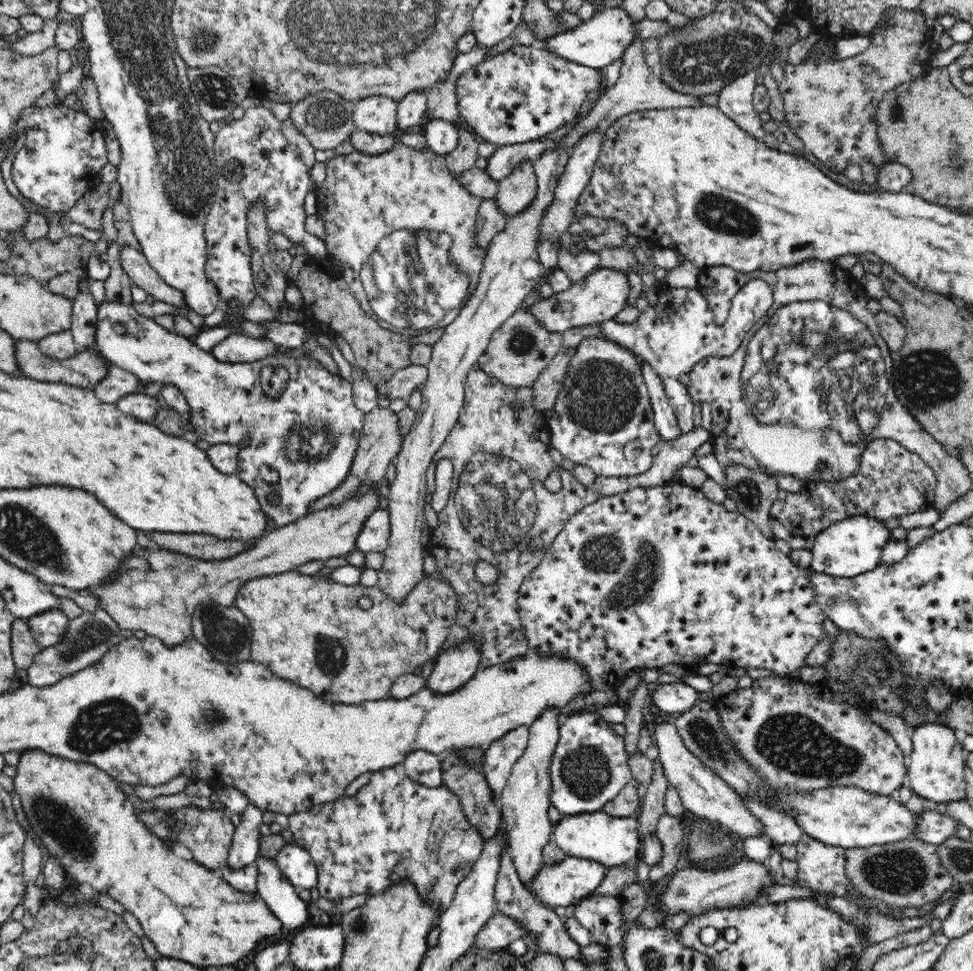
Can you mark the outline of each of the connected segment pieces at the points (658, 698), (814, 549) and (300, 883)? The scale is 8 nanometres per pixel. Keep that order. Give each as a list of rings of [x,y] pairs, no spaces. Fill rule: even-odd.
[[[672,682],[653,688],[649,702],[658,710],[674,714],[674,712],[682,713],[690,710],[690,707],[700,700],[699,697],[700,692],[692,686],[686,683]]]
[[[857,515],[833,523],[818,534],[811,547],[811,568],[817,573],[827,574],[838,578],[852,578],[859,574],[874,570],[880,563],[882,549],[890,541],[892,530],[884,521],[876,518]]]
[[[286,844],[274,859],[294,888],[310,891],[317,886],[317,866],[311,854],[301,846]]]

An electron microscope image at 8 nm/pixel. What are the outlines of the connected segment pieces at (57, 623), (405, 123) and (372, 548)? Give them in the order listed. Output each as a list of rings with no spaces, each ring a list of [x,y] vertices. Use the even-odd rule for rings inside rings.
[[[53,610],[37,614],[28,620],[36,642],[42,649],[56,646],[65,640],[70,620],[63,611]]]
[[[412,90],[397,101],[397,127],[399,133],[407,132],[409,128],[422,124],[427,117],[427,91]]]
[[[376,509],[364,522],[355,548],[366,554],[368,552],[384,552],[389,543],[391,525],[386,509]]]

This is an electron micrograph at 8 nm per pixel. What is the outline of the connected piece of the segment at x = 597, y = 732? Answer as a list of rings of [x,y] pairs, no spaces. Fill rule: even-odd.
[[[575,711],[559,724],[559,742],[552,754],[549,768],[551,804],[563,815],[592,813],[602,810],[630,781],[633,780],[625,749],[625,738],[618,736],[598,713]]]

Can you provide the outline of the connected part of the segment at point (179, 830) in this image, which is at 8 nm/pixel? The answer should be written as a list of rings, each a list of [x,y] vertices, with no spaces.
[[[186,805],[174,810],[166,810],[168,836],[163,838],[169,844],[183,844],[192,852],[192,860],[208,870],[219,872],[227,866],[227,858],[233,841],[235,826],[230,817],[224,815],[224,809],[202,809],[195,805]]]

